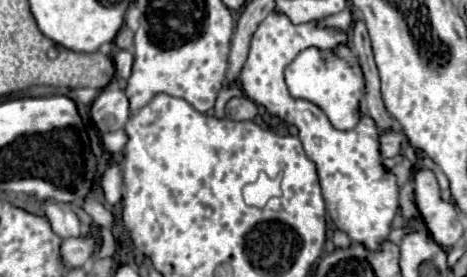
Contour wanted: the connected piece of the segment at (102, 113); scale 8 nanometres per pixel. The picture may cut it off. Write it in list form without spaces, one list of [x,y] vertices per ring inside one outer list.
[[[107,86],[93,100],[93,104],[89,108],[89,114],[91,114],[91,120],[93,120],[95,128],[101,134],[121,130],[131,116],[129,100],[127,100],[127,96],[121,88],[117,88],[117,86],[109,88]]]

